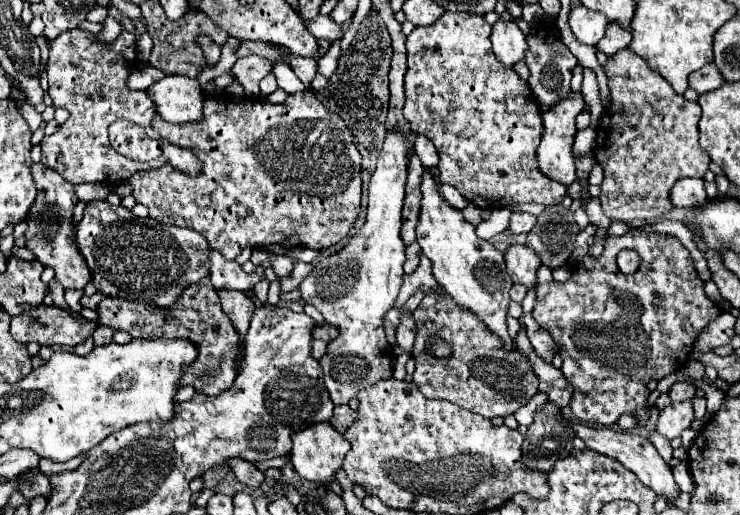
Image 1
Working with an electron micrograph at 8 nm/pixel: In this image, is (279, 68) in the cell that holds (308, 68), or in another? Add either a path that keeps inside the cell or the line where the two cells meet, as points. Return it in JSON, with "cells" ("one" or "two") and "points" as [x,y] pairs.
{"cells":"two","points":[[286,59],[287,62],[293,67],[294,73],[296,73],[296,75],[298,76],[298,79],[301,81],[301,84],[305,85],[305,90]]}

